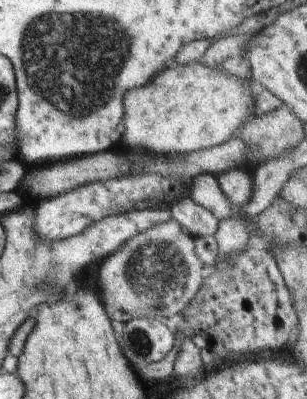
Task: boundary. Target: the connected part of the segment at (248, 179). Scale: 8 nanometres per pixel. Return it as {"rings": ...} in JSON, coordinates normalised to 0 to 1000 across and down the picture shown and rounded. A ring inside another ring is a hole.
{"rings":[[[795,421],[752,424],[700,439],[700,446],[726,476],[726,491],[739,491],[752,511],[792,516],[818,501],[824,491],[821,429]]]}

